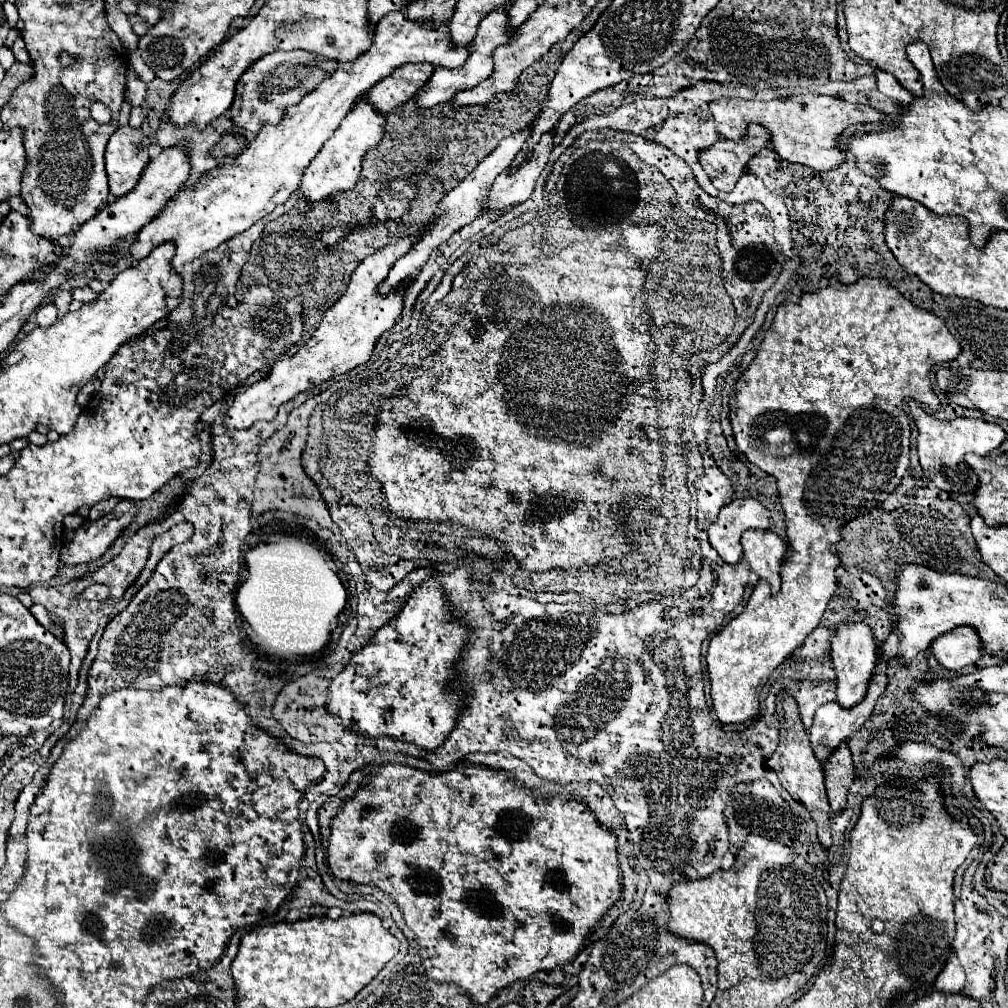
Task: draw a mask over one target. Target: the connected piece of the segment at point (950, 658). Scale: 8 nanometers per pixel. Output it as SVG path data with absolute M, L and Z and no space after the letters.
M963 625L941 635L929 649L945 669L953 671L959 671L983 657L981 637L973 627Z

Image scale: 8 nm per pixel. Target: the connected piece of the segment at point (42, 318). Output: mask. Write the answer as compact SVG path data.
M45 303L37 309L37 323L39 327L49 327L57 319L57 307L55 303Z

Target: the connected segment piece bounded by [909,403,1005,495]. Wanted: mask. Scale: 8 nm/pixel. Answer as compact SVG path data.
M915 403L909 407L911 417L917 425L919 437L917 437L917 451L919 451L919 463L923 467L923 473L939 487L945 489L949 493L973 493L975 489L955 489L955 485L945 485L945 473L949 477L953 477L955 481L955 473L963 473L963 455L965 453L975 453L981 456L989 454L991 449L999 447L1001 441L1005 439L1005 431L997 425L997 423L987 423L981 419L967 419L967 417L957 417L951 421L941 421L935 419L933 415L925 413L921 407L917 407Z

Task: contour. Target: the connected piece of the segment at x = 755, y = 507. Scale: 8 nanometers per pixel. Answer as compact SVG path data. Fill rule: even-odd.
M737 499L737 501L721 507L717 521L709 527L709 541L725 563L735 565L741 557L741 535L743 535L743 531L747 531L747 529L769 529L769 519L771 519L771 515L761 503L757 503L753 499Z

